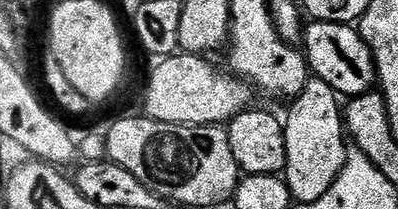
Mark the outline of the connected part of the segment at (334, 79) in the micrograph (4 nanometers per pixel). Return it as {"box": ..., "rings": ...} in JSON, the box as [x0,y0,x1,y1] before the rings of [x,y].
{"box":[303,20,378,99],"rings":[[[313,20],[304,27],[304,42],[303,53],[312,77],[323,80],[323,84],[331,84],[337,95],[346,99],[357,98],[360,94],[370,93],[378,85],[373,53],[361,39],[361,31],[356,25]]]}

